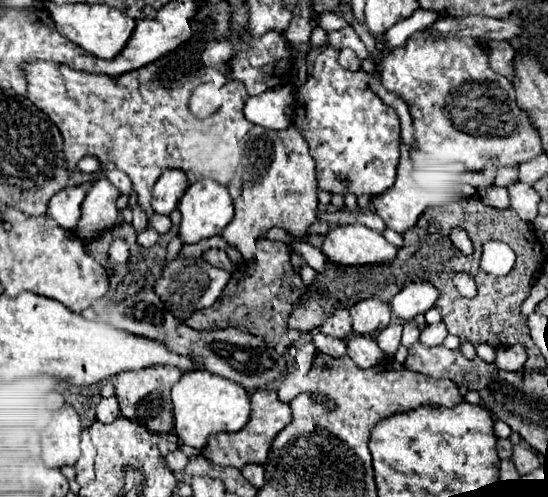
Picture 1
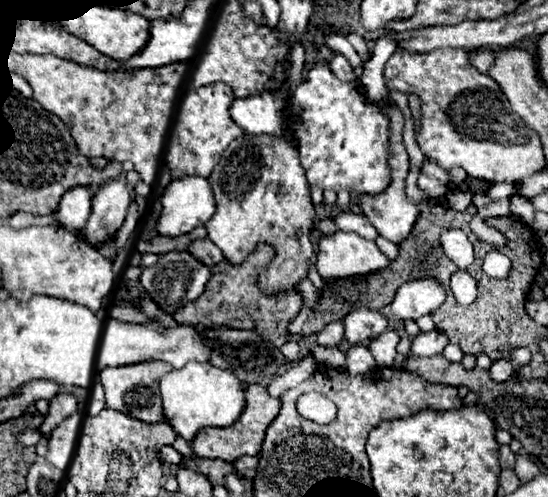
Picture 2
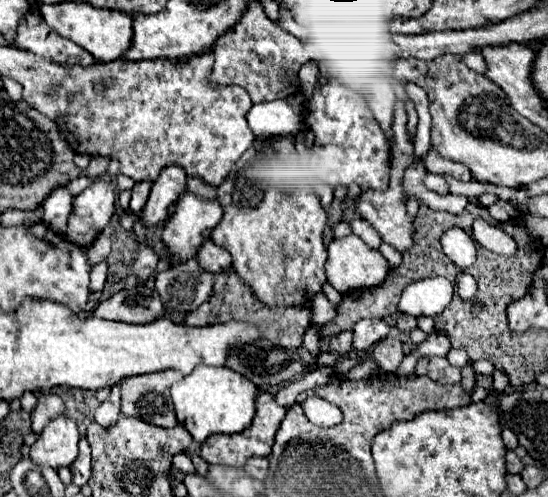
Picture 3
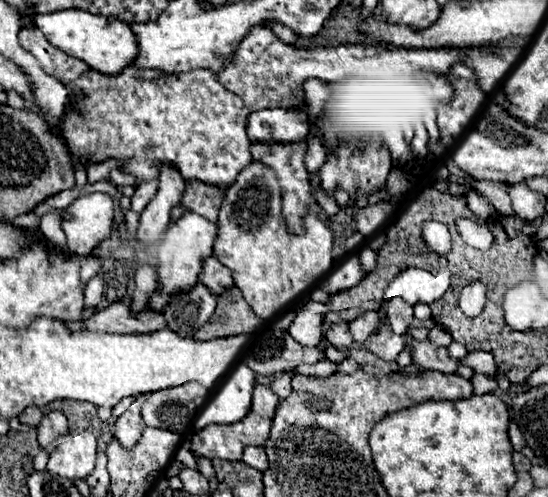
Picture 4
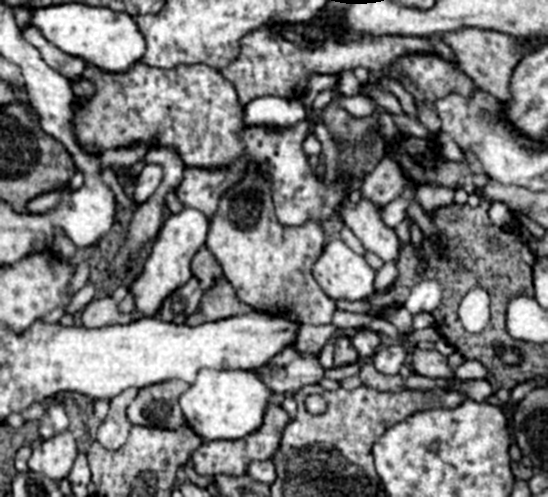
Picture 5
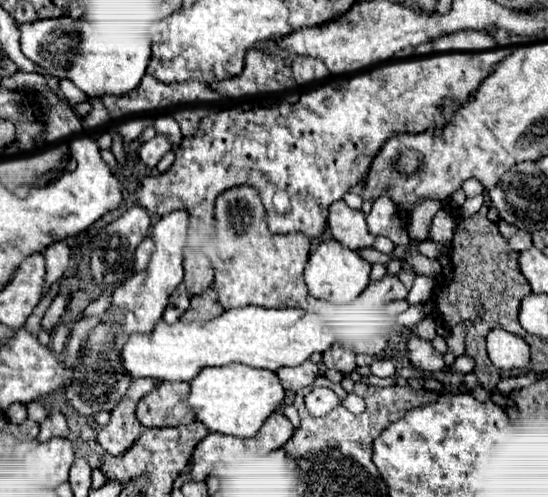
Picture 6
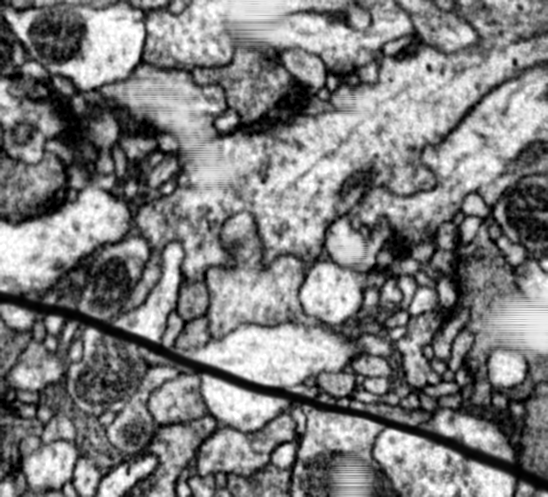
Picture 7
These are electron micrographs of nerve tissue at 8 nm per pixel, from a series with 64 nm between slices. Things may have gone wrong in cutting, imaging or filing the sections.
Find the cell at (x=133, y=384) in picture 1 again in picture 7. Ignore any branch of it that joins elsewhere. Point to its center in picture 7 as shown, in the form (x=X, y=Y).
(x=178, y=400)

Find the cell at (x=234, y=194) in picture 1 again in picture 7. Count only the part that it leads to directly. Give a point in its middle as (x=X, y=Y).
(x=248, y=292)

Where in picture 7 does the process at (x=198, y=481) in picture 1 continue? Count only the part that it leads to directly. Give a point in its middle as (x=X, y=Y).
(x=203, y=488)

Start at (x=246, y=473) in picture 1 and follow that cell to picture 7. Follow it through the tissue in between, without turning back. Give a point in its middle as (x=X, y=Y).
(x=283, y=457)

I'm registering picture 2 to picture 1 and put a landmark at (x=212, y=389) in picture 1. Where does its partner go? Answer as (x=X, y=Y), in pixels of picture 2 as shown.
(x=202, y=379)

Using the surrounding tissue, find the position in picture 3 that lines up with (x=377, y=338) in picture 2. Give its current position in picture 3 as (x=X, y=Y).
(x=383, y=340)

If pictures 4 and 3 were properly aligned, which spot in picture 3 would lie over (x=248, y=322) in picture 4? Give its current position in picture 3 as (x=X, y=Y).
(x=239, y=306)

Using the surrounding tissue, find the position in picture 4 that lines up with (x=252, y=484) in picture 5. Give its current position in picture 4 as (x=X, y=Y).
(x=248, y=472)

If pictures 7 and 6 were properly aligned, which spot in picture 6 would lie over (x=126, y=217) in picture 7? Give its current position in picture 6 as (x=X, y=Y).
(x=125, y=190)

